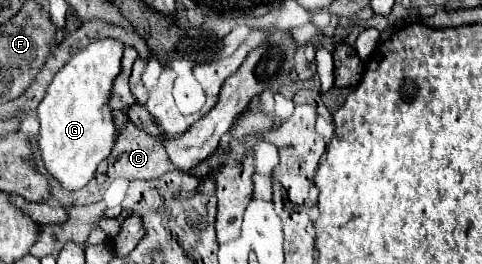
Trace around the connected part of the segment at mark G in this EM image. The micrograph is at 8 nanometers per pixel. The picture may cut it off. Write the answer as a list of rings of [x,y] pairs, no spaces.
[[[101,39],[93,41],[87,45],[83,51],[73,55],[69,63],[53,77],[47,95],[37,107],[37,119],[39,119],[39,133],[37,133],[37,145],[39,153],[43,155],[45,169],[49,175],[53,175],[59,185],[67,191],[79,191],[83,189],[95,175],[97,165],[109,157],[113,143],[115,143],[115,127],[113,127],[113,117],[111,117],[111,107],[107,105],[109,93],[113,87],[113,79],[121,71],[121,55],[123,55],[123,45],[115,39]]]

